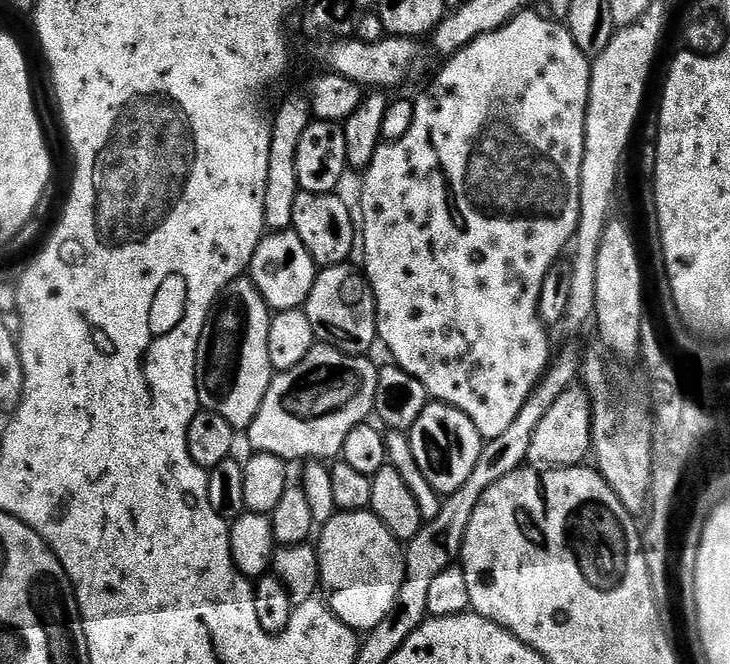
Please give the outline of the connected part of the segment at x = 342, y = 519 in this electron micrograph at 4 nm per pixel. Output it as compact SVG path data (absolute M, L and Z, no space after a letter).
M372 510L341 511L323 525L322 532L324 532L324 537L320 540L318 553L321 559L323 579L326 584L328 580L328 588L332 591L330 607L338 619L346 622L346 626L355 628L357 633L369 634L397 611L400 591L407 578L405 549L402 547L401 541L392 535L392 531Z

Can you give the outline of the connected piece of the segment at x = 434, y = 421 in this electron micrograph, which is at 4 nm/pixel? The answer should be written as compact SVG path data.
M439 402L429 403L422 414L418 425L419 431L424 431L424 441L419 451L428 455L426 460L426 475L435 492L447 498L466 485L467 479L474 473L481 457L485 455L485 437L481 436L478 426L466 414L456 408Z

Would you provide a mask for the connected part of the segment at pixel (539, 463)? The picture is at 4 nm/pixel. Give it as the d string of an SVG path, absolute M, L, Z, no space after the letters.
M583 386L568 388L537 426L529 448L527 467L540 472L578 468L587 461L584 460L587 456L589 459L592 455L592 398Z

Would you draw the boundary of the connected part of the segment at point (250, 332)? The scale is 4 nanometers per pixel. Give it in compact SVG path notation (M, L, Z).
M241 278L228 285L206 332L206 347L202 352L200 402L207 411L222 414L226 422L237 430L246 430L260 412L266 394L272 386L274 369L270 362L270 328L274 312L262 298L258 286L251 279Z

